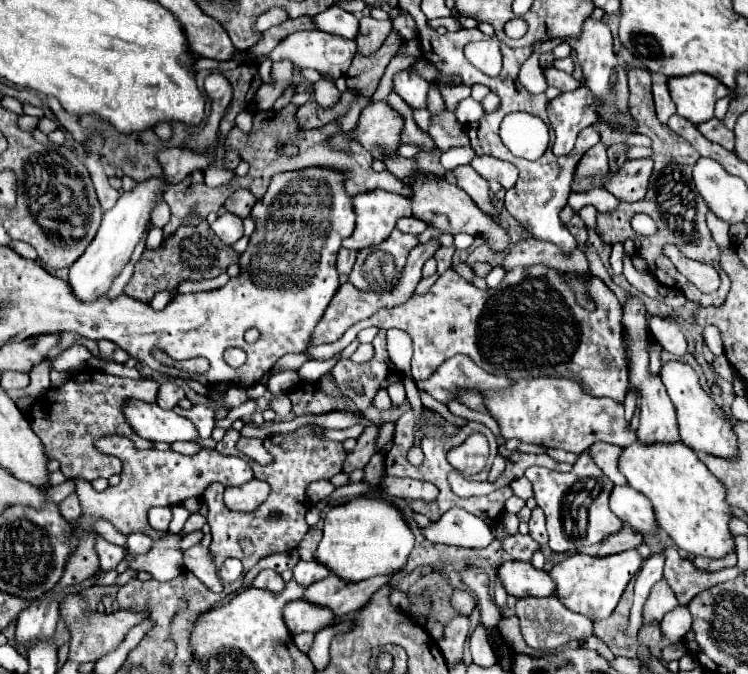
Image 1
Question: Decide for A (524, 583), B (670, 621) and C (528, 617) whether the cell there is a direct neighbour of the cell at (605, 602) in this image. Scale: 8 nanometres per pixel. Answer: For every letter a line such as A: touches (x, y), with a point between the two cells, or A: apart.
A: touches (553, 581)
B: apart
C: touches (573, 610)

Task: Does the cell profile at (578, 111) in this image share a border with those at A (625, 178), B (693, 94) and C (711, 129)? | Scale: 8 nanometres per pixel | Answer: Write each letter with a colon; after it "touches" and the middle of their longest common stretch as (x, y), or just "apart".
A: apart
B: apart
C: apart

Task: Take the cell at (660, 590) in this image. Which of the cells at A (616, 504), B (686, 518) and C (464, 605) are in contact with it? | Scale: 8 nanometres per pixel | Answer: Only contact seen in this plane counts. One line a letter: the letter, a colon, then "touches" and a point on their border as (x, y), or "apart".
A: apart
B: apart
C: apart

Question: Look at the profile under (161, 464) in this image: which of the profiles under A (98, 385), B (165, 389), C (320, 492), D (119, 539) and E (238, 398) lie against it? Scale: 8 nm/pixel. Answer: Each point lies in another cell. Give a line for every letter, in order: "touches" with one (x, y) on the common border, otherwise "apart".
A: touches (113, 455)
B: apart
C: apart
D: touches (111, 524)
E: apart

